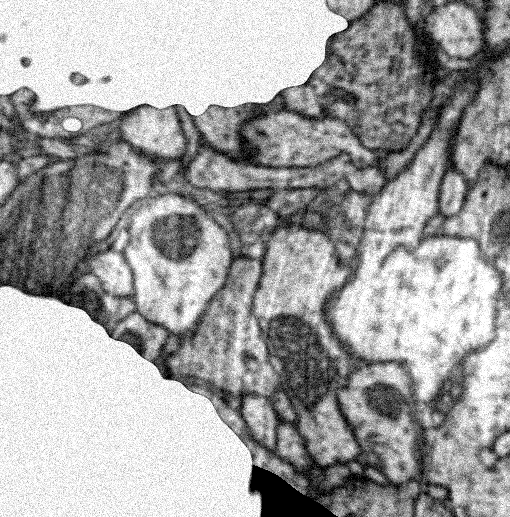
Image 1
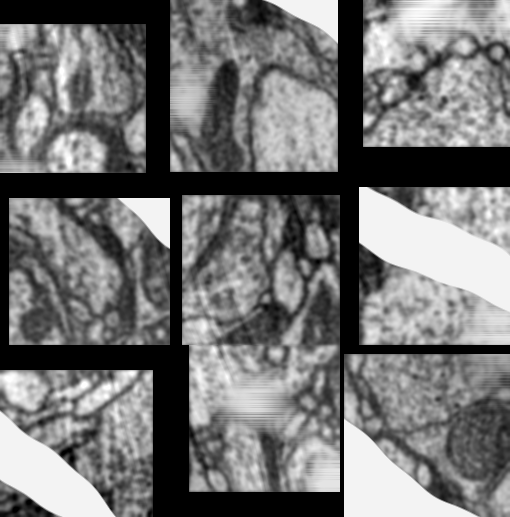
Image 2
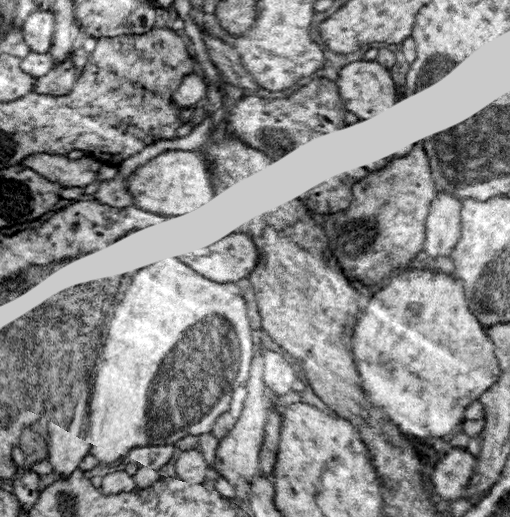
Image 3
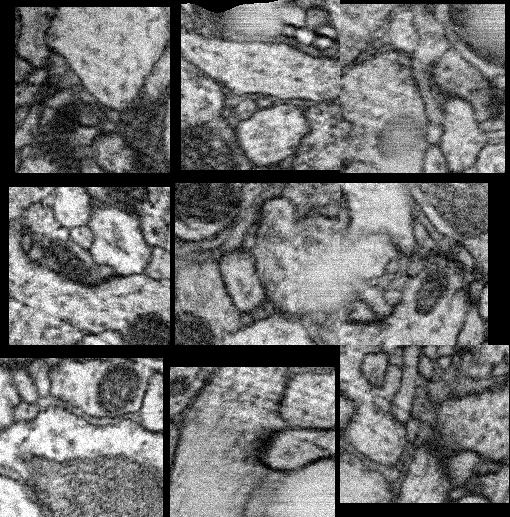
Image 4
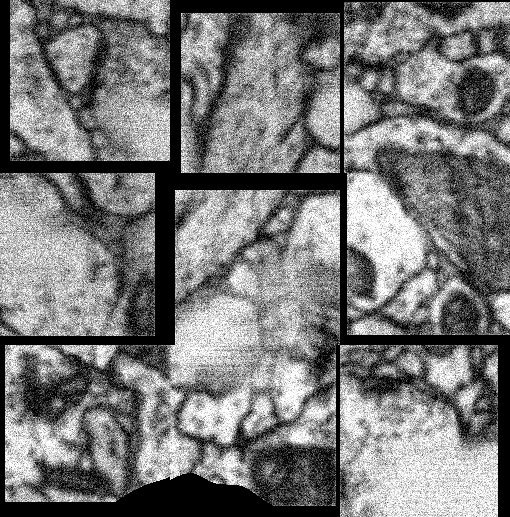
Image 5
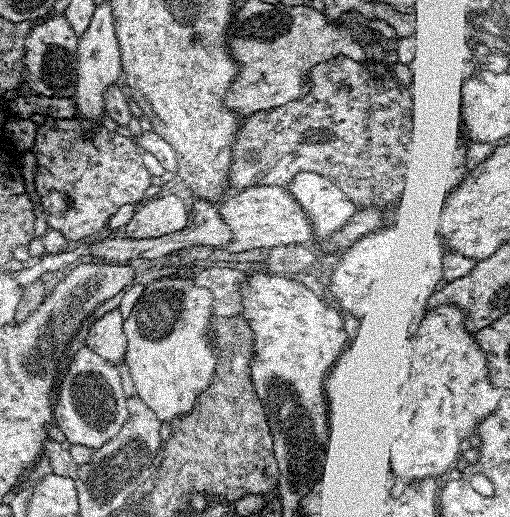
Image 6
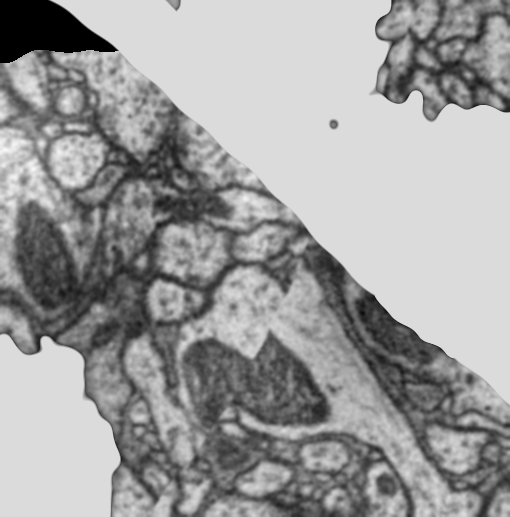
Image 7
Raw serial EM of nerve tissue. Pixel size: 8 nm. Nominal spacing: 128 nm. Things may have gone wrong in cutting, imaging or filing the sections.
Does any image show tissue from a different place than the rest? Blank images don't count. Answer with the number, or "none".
2

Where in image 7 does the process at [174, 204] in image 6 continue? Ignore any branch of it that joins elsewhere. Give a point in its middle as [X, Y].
[198, 254]

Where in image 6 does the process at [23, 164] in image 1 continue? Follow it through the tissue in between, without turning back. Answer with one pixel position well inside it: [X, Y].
[34, 294]

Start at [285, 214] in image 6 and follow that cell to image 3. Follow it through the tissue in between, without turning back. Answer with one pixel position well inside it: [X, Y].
[383, 228]

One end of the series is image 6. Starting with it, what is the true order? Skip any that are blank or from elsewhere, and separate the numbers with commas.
6, 1, 5, 4, 3, 7

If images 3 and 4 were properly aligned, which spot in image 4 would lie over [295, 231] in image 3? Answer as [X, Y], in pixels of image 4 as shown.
[188, 434]

